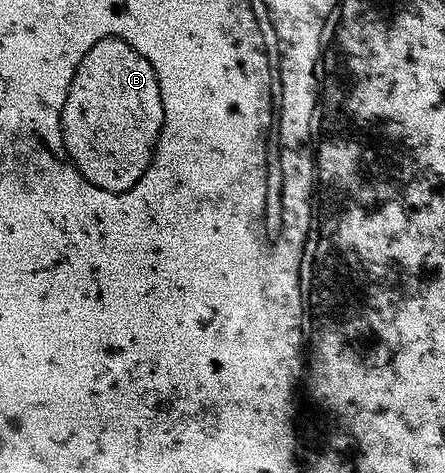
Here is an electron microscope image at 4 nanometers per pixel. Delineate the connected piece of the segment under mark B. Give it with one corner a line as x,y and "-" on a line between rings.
106,32
106,36
98,36
82,56
78,56
78,64
74,64
74,72
70,72
70,80
66,80
66,96
62,96
62,108
58,108
58,144
62,144
62,157
66,164
74,168
76,174
86,179
90,188
98,188
98,192
106,192
106,196
130,196
142,180
146,180
146,172
154,168
154,160
158,160
158,148
162,148
162,136
166,136
166,96
162,96
162,76
158,76
158,68
154,68
154,60
134,44
134,40
126,40
126,36
118,36
118,32

